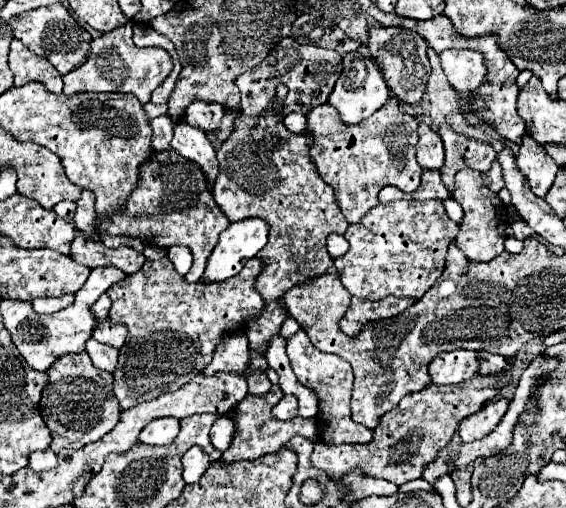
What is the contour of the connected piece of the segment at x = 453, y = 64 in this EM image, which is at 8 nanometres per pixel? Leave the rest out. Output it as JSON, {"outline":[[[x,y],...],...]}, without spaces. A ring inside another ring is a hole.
{"outline":[[[447,50],[439,54],[447,80],[461,96],[469,96],[487,82],[487,68],[483,56],[473,50]]]}

